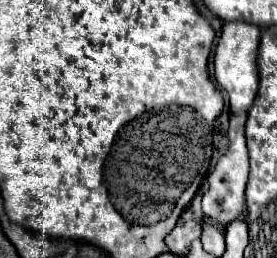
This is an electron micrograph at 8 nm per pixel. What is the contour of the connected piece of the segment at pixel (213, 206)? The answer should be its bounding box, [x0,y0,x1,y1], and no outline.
[202,113,248,225]

